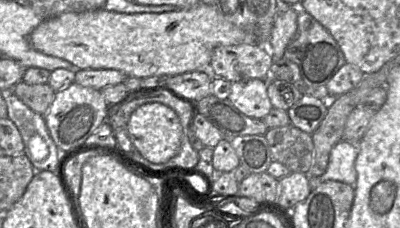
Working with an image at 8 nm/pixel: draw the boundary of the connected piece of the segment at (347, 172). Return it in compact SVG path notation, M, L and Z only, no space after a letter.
M341 140L330 151L325 172L319 176L321 183L328 180L341 181L354 186L357 179L355 160L358 145Z

